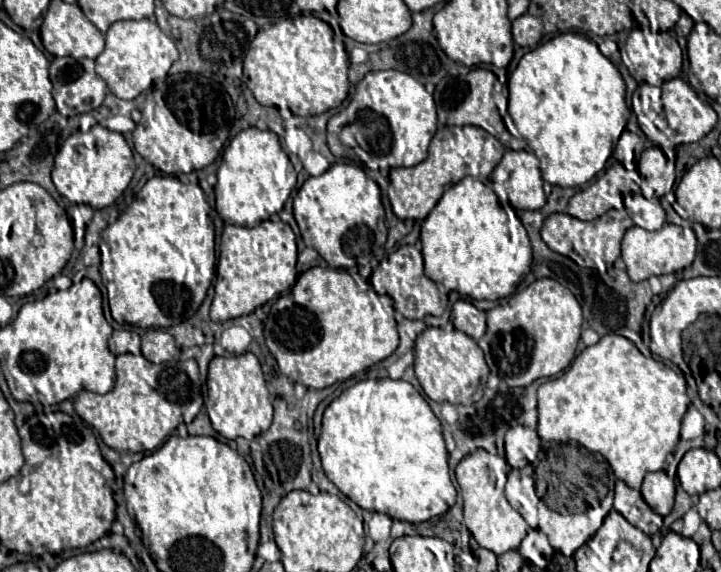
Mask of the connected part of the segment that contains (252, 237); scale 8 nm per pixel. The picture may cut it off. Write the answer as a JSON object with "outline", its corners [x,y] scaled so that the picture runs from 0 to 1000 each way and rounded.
{"outline":[[[368,385],[354,399],[312,395],[307,409],[307,441],[301,458],[298,517],[293,531],[293,559],[312,563],[348,549],[376,521],[398,510],[412,490],[412,423],[401,392],[390,385]]]}

